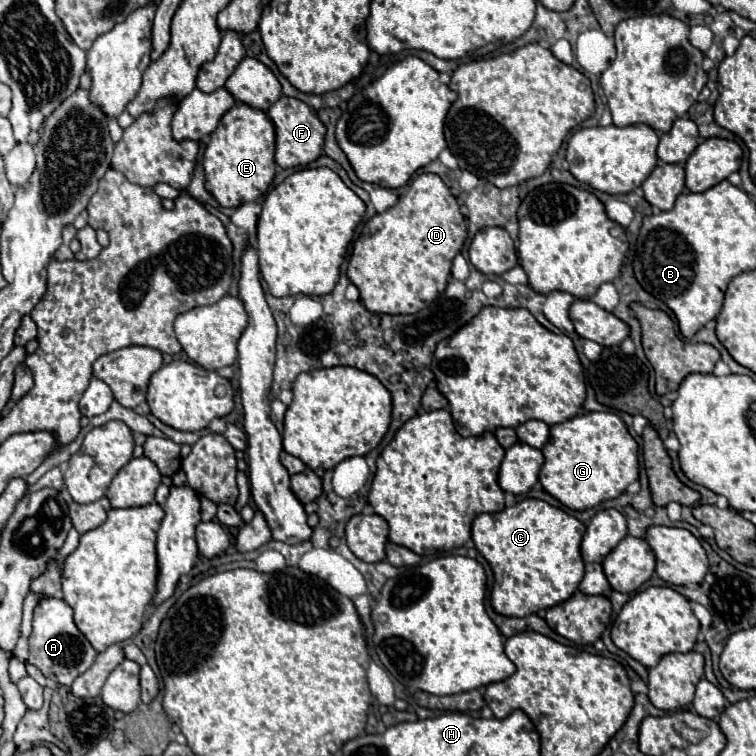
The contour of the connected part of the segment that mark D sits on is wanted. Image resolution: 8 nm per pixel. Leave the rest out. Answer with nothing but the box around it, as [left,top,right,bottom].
[346,174,466,314]

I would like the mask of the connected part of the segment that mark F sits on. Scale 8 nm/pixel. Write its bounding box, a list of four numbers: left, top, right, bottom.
[266,96,326,168]

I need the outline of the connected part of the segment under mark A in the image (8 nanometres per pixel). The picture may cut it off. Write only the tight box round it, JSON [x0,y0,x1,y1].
[28,598,96,686]

